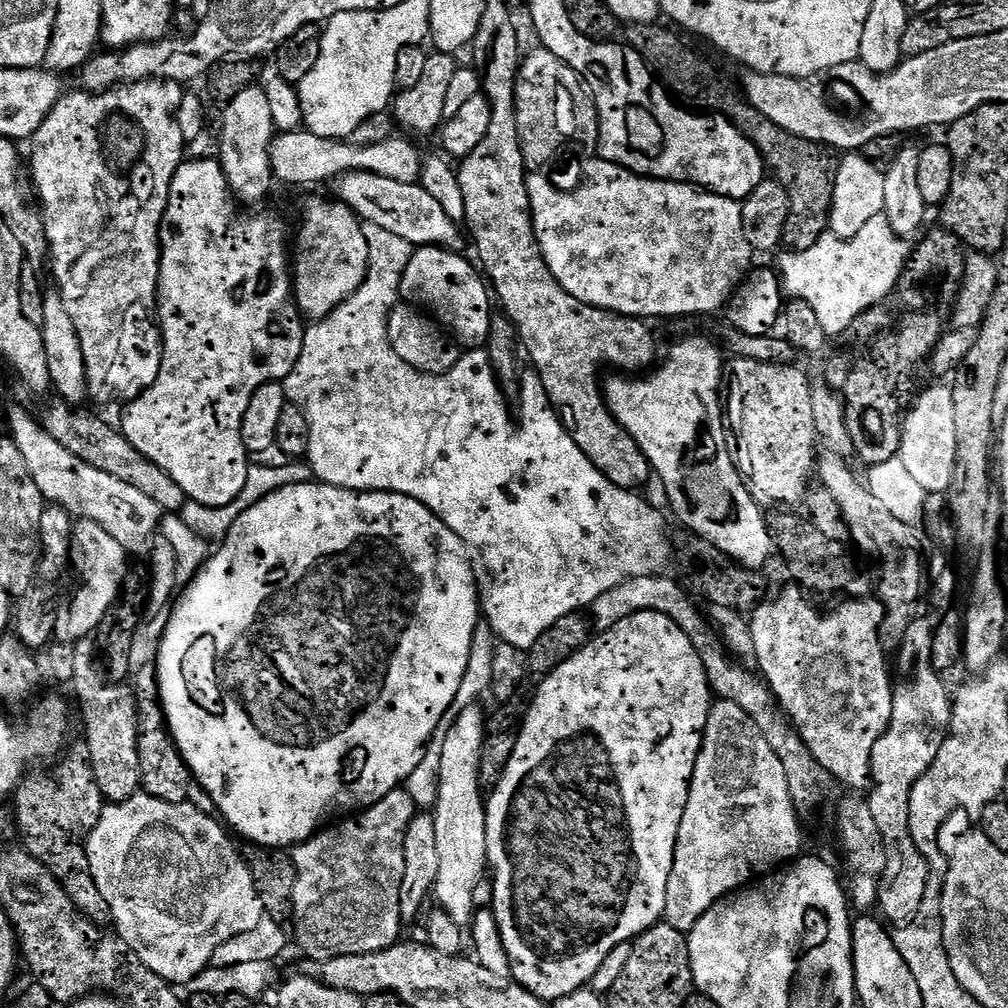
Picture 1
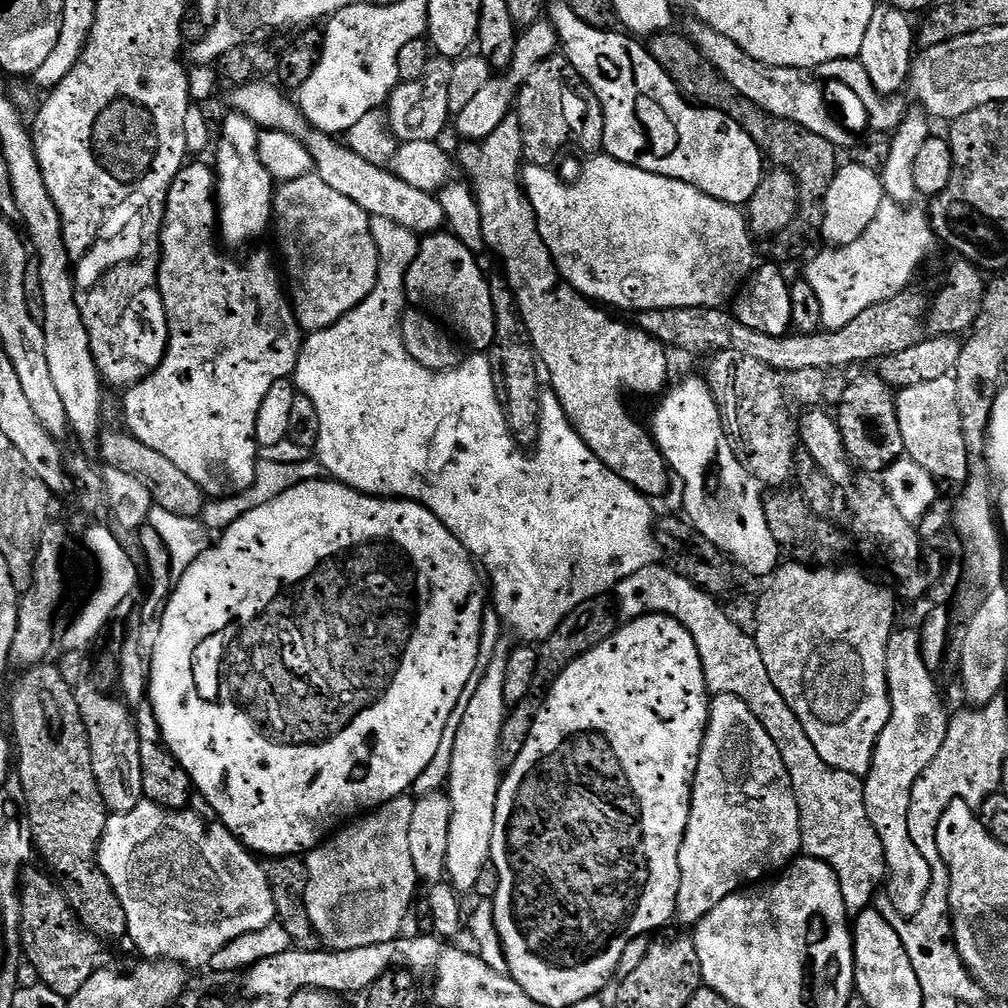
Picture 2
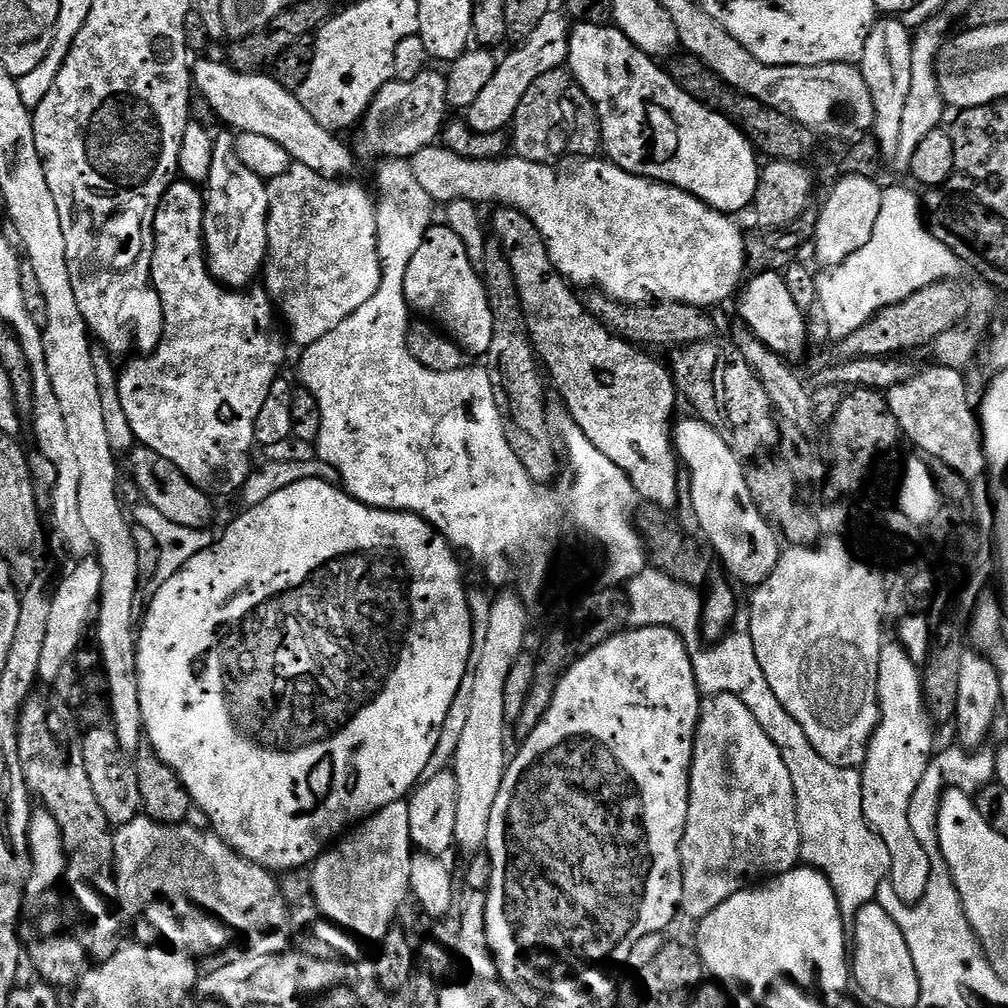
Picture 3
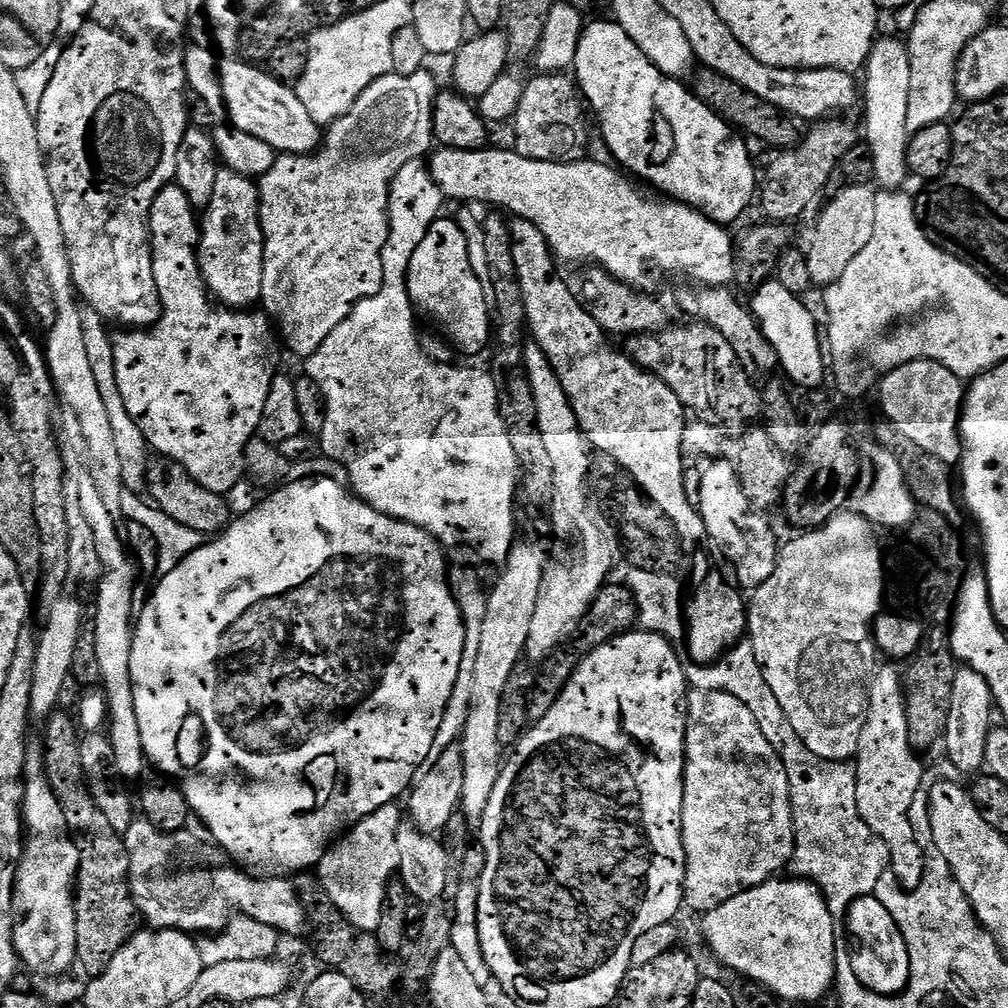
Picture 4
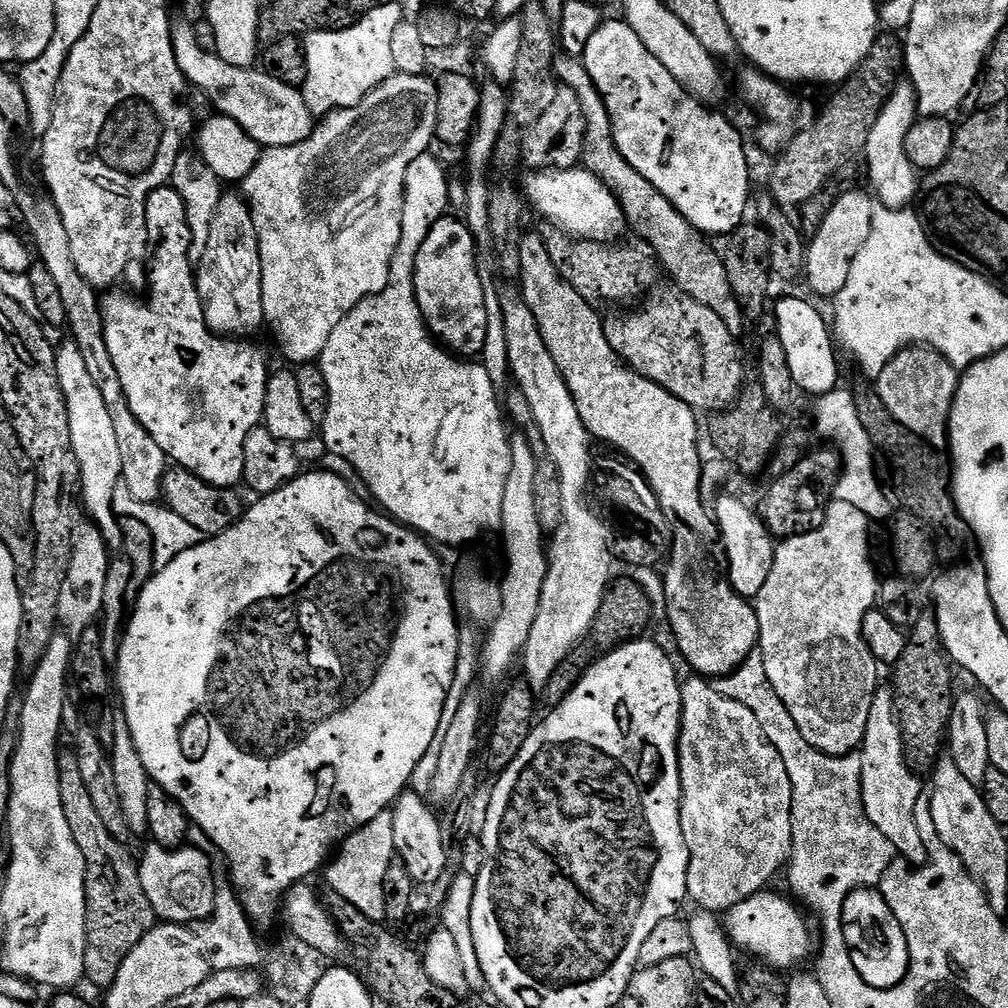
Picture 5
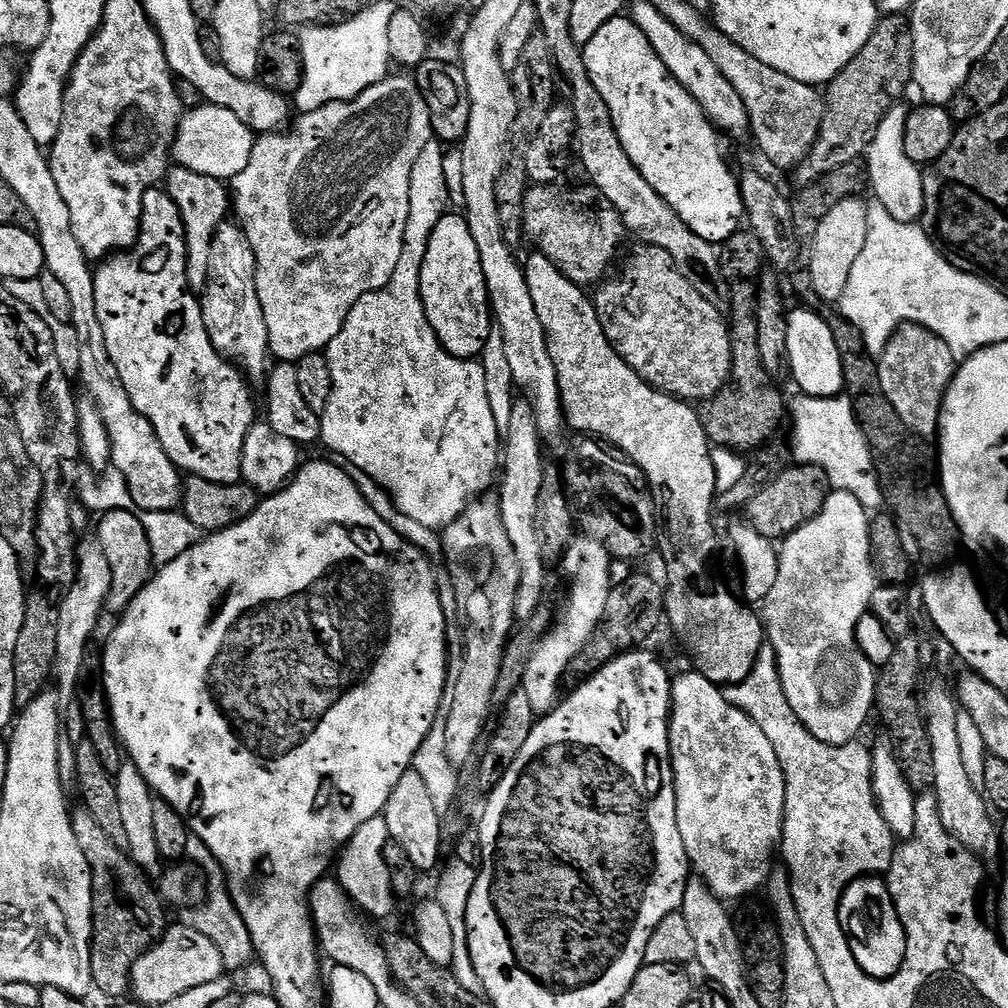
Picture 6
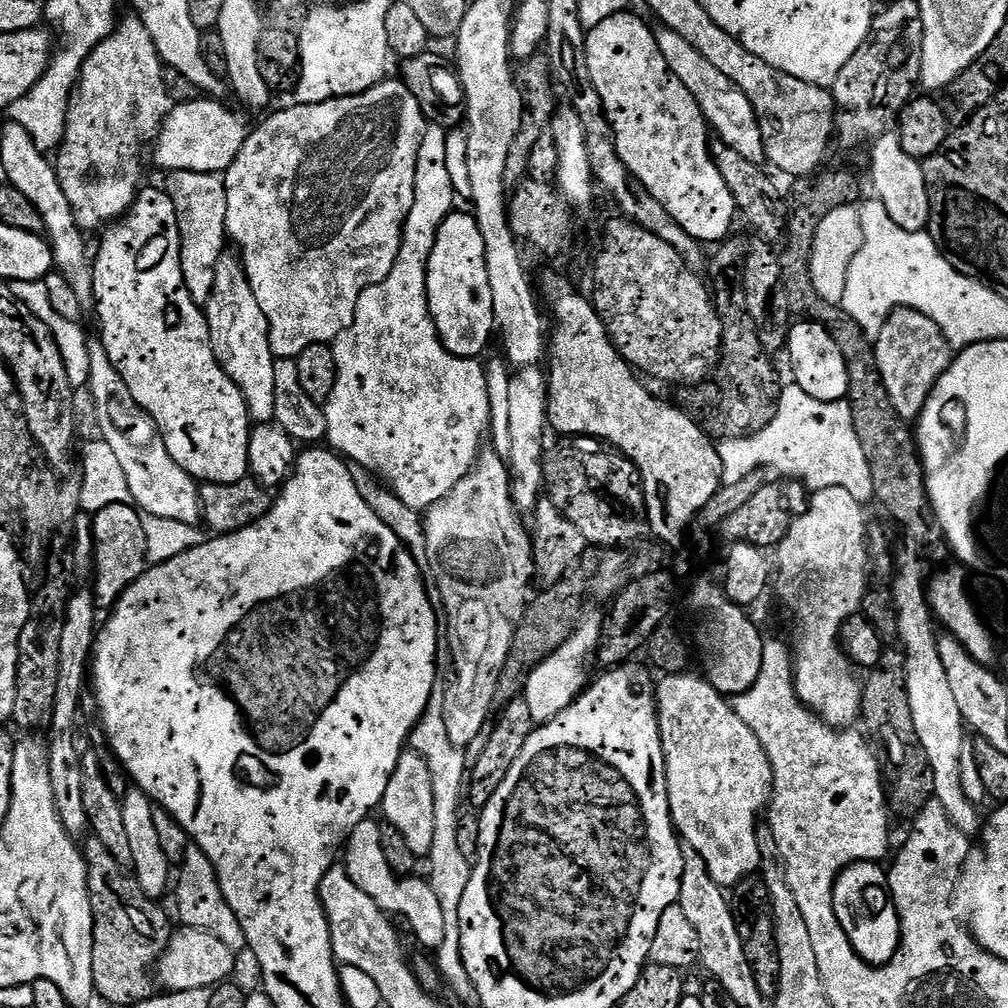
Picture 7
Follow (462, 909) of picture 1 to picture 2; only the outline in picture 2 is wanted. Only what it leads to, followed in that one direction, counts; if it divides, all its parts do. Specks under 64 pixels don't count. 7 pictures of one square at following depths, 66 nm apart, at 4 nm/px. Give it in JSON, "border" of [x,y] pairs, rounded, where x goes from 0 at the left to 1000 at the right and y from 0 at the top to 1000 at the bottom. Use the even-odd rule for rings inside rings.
{"border":[[[496,641],[492,644],[473,683],[463,691],[442,769],[446,825],[442,835],[440,863],[448,881],[456,887],[467,886],[471,882],[474,867],[485,860],[488,848],[488,816],[498,773],[497,763],[492,763],[492,760],[493,751],[496,752],[498,748],[496,728],[502,713],[498,681],[502,677],[504,648],[503,642]]]}

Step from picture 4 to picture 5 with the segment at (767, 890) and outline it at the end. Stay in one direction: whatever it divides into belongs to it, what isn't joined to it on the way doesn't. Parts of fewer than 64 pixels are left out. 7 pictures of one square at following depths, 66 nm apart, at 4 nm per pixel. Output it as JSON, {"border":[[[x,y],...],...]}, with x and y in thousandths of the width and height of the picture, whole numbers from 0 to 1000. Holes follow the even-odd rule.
{"border":[[[751,887],[740,891],[732,899],[725,901],[720,907],[720,924],[722,932],[735,945],[743,944],[771,962],[779,962],[789,955],[796,955],[806,940],[806,929],[802,926],[802,917],[798,909],[789,901],[785,892],[777,893],[774,889]]]}

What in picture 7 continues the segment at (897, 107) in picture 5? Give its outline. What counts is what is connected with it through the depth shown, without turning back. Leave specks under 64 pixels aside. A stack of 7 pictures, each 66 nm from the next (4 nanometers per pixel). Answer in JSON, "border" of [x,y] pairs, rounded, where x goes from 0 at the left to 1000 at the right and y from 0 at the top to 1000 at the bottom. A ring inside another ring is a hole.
{"border":[[[882,129],[869,136],[865,147],[865,179],[869,182],[868,197],[879,204],[879,212],[895,224],[895,228],[916,230],[923,216],[923,196],[917,176],[917,164],[895,149],[892,130]]]}

